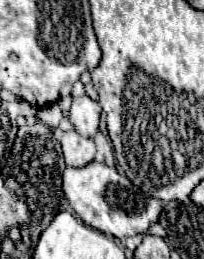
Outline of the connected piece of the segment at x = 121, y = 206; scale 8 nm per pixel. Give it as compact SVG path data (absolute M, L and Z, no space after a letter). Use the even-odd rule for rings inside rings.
M94 161L90 165L84 165L82 169L66 167L62 175L62 189L68 203L84 223L116 239L144 233L152 223L158 221L158 215L162 211L162 203L158 199L144 195L136 185L130 183L128 177L120 177L116 169Z

